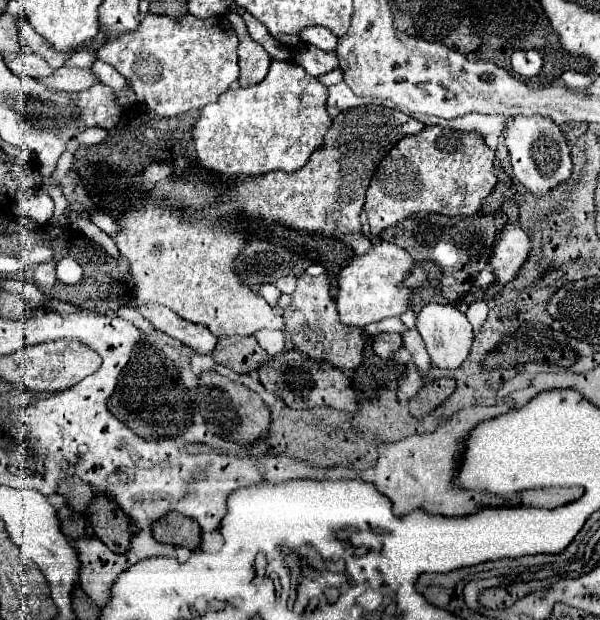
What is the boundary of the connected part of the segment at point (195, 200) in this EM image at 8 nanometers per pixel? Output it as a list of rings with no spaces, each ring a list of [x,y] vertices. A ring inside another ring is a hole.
[[[354,107],[346,109],[338,117],[334,117],[330,131],[324,137],[324,145],[316,149],[308,163],[296,173],[272,171],[258,177],[238,175],[236,183],[228,193],[220,193],[218,189],[202,183],[196,177],[168,177],[154,185],[150,197],[144,203],[136,203],[138,209],[126,211],[126,215],[118,221],[120,233],[114,237],[122,257],[130,263],[130,273],[134,281],[134,297],[138,303],[158,303],[172,309],[176,315],[190,323],[198,323],[210,329],[210,333],[218,339],[232,335],[254,335],[260,329],[284,329],[284,319],[278,309],[270,307],[258,293],[252,293],[234,273],[234,259],[244,249],[244,235],[236,231],[238,215],[250,215],[264,219],[268,223],[292,225],[302,231],[316,231],[324,235],[340,233],[358,233],[360,211],[364,207],[364,193],[370,185],[370,179],[378,167],[378,163],[388,155],[388,151],[406,135],[416,135],[424,129],[424,123],[418,119],[386,109],[386,107]],[[178,205],[190,205],[190,211],[176,209]],[[220,219],[228,221],[228,227],[222,227]]]

